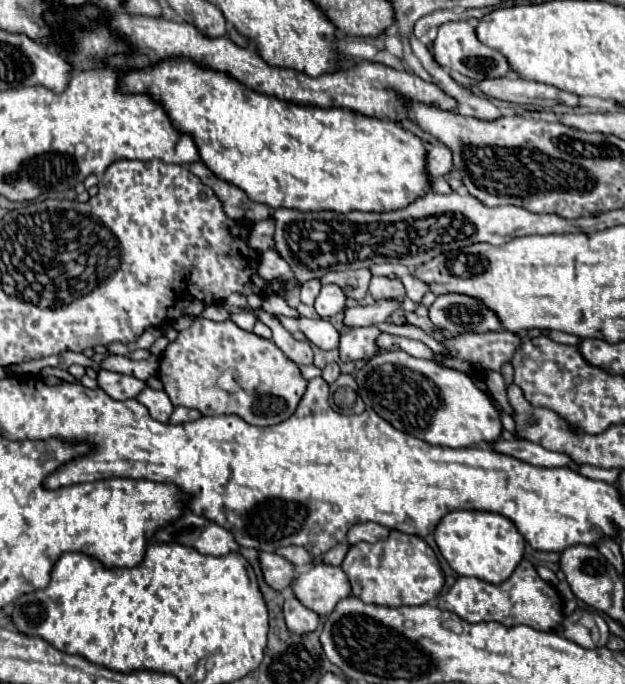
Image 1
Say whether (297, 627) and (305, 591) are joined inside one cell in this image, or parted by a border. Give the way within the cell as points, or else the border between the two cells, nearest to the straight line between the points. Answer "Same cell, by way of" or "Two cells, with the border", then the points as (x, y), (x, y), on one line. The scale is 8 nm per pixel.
Two cells, with the border (291, 592), (308, 609), (312, 609), (312, 611), (321, 615), (323, 620)

